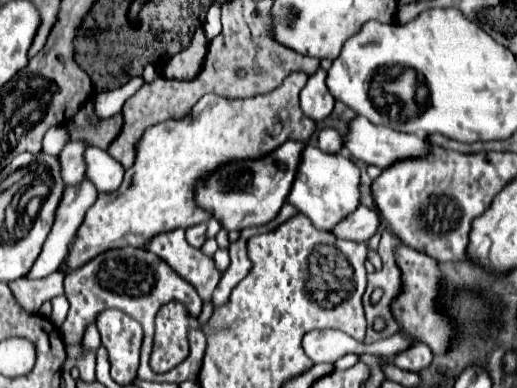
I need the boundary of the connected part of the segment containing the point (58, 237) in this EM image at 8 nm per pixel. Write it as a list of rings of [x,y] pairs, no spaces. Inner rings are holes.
[[[88,180],[80,182],[78,186],[70,186],[70,188],[64,190],[62,202],[58,204],[58,214],[56,214],[54,226],[50,228],[50,234],[48,234],[44,246],[42,246],[42,254],[36,258],[32,270],[30,270],[30,274],[26,274],[26,278],[42,278],[42,276],[48,276],[48,274],[52,274],[52,272],[56,272],[60,268],[60,264],[68,256],[68,248],[70,248],[70,244],[72,244],[74,236],[76,236],[78,226],[84,220],[84,214],[96,202],[96,196],[98,196],[98,192],[94,190],[94,186]]]

